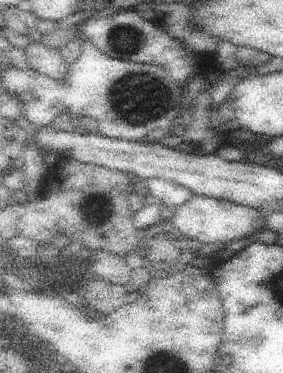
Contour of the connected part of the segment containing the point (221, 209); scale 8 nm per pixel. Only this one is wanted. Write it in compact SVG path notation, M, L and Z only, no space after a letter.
M195 194L192 198L181 204L171 221L173 225L189 239L199 240L205 244L224 244L232 240L248 238L253 232L262 227L264 216L255 208L239 205L226 199Z

